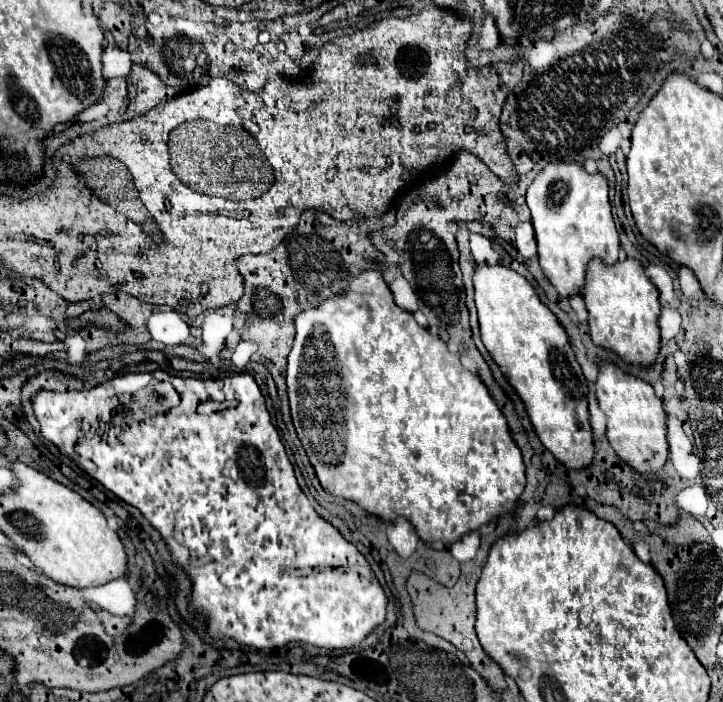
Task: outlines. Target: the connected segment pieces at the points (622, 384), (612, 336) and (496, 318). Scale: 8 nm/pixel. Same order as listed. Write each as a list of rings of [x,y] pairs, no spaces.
[[[605,360],[599,364],[595,388],[599,408],[607,416],[607,440],[617,456],[639,472],[653,474],[663,468],[669,456],[665,438],[665,410],[661,400],[655,396],[653,386],[643,378],[633,376],[617,364]]]
[[[593,258],[587,266],[583,300],[589,312],[591,340],[597,346],[617,352],[625,362],[635,366],[651,366],[657,360],[659,292],[637,258],[617,260],[615,264],[605,264],[601,258]]]
[[[501,262],[477,264],[473,286],[481,340],[521,396],[539,440],[567,468],[589,466],[595,452],[587,412],[587,380],[581,374],[563,326],[539,300],[527,278]]]

